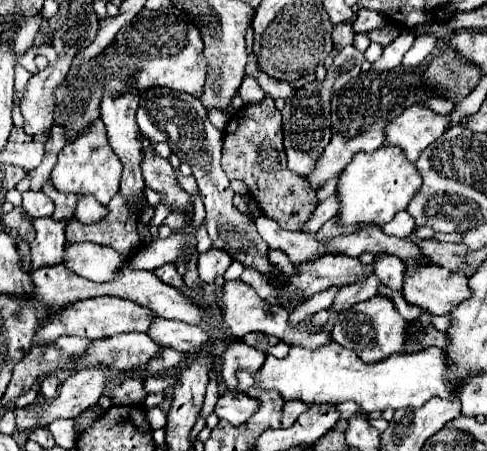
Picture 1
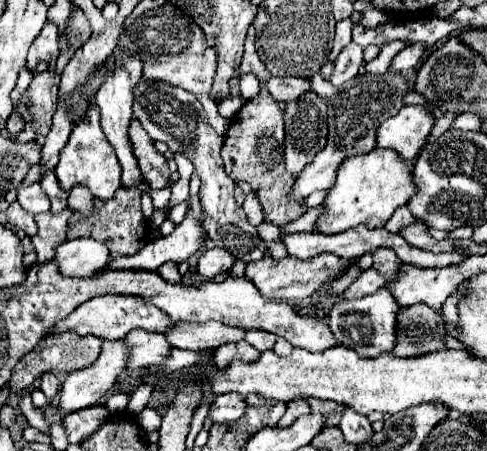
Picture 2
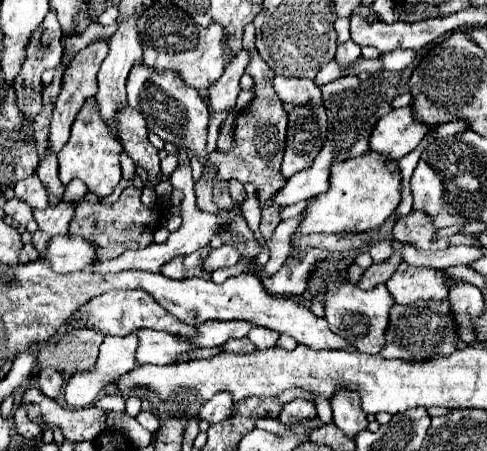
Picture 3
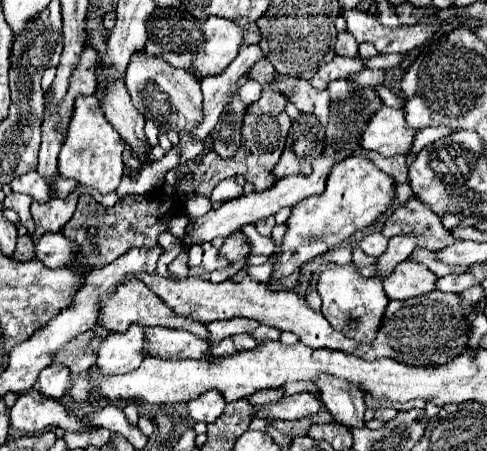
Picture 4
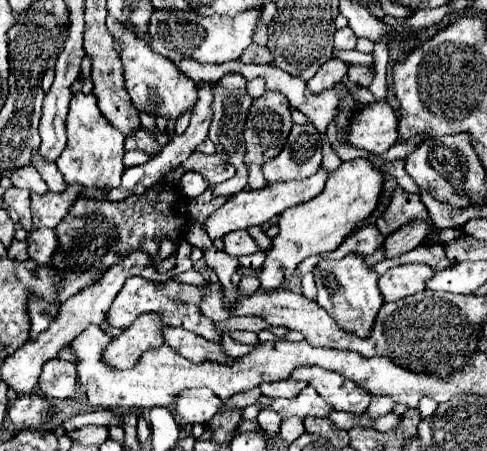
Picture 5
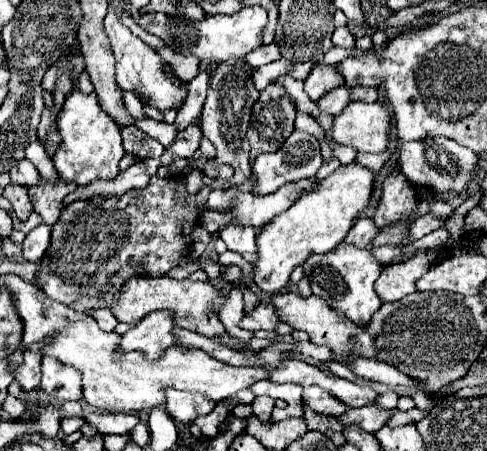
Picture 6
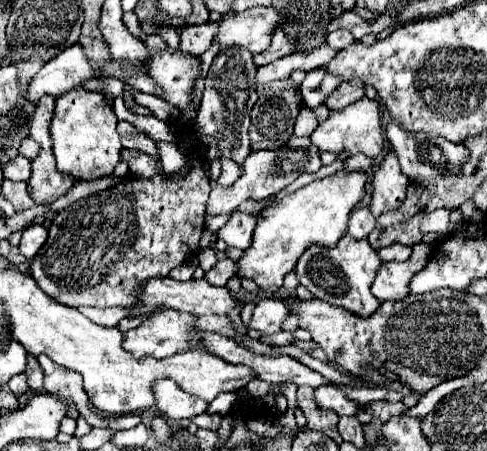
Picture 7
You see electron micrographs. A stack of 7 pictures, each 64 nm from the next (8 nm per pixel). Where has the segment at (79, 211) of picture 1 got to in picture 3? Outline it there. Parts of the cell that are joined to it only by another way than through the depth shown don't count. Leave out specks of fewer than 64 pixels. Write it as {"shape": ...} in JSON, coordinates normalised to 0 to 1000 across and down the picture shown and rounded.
{"shape":[[[148,399],[148,408],[136,412],[136,426],[131,426],[131,443],[136,448],[148,448],[148,452],[160,452],[172,443],[172,435],[181,430],[181,417],[168,399]]]}

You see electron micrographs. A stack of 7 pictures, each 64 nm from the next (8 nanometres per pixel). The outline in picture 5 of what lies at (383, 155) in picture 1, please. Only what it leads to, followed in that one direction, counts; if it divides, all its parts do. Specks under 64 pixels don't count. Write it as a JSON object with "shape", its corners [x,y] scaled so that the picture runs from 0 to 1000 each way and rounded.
{"shape":[[[752,350],[702,359],[694,377],[678,381],[665,421],[649,439],[600,457],[579,475],[571,492],[575,514],[559,532],[559,550],[546,559],[546,581],[534,608],[534,639],[567,643],[587,630],[587,621],[604,608],[608,590],[620,576],[690,554],[706,537],[706,528],[715,528],[764,479],[780,448],[784,412],[789,386],[768,373]]]}

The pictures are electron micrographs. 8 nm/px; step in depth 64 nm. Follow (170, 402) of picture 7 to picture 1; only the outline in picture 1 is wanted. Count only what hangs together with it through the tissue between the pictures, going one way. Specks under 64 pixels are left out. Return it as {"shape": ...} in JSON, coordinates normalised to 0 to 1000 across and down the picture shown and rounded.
{"shape":[[[464,865],[460,878],[452,878],[439,918],[456,931],[468,931],[476,945],[493,945],[509,936],[509,927],[530,909],[534,887],[513,882],[501,869],[472,869]]]}

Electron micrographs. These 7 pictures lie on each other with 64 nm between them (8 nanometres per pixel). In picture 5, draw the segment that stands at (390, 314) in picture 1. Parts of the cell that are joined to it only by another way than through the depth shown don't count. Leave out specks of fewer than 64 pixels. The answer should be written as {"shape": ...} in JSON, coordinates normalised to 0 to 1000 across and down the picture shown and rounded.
{"shape":[[[715,563],[706,576],[665,576],[645,599],[653,639],[653,674],[682,701],[682,710],[710,736],[735,749],[756,749],[772,696],[789,674],[789,656],[776,643],[776,608],[747,581],[743,563]]]}

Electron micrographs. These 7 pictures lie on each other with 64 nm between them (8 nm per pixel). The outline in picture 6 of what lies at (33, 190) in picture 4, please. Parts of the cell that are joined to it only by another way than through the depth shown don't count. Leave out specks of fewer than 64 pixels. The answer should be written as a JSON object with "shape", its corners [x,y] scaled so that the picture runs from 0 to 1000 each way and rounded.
{"shape":[[[45,355],[45,364],[33,364],[33,373],[21,377],[21,395],[25,395],[25,408],[41,408],[57,417],[82,404],[82,386],[74,381],[70,364],[57,355]]]}

